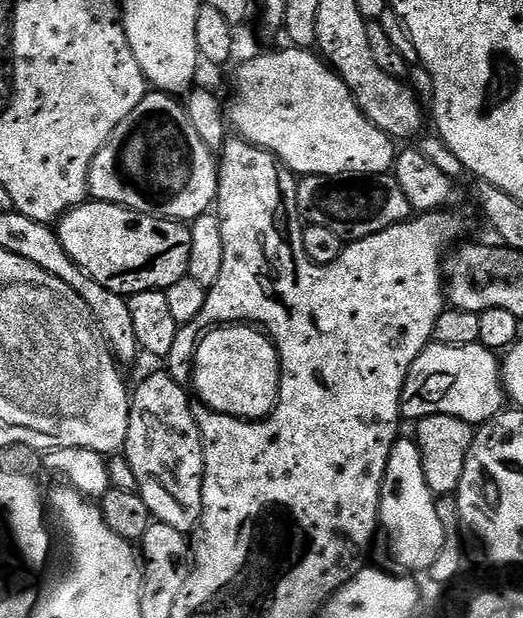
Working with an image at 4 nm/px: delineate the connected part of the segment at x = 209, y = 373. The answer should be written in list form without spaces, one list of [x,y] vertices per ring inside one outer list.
[[[221,325],[198,342],[191,365],[191,385],[195,397],[214,412],[241,420],[269,416],[279,396],[278,351],[265,333],[251,325]]]

